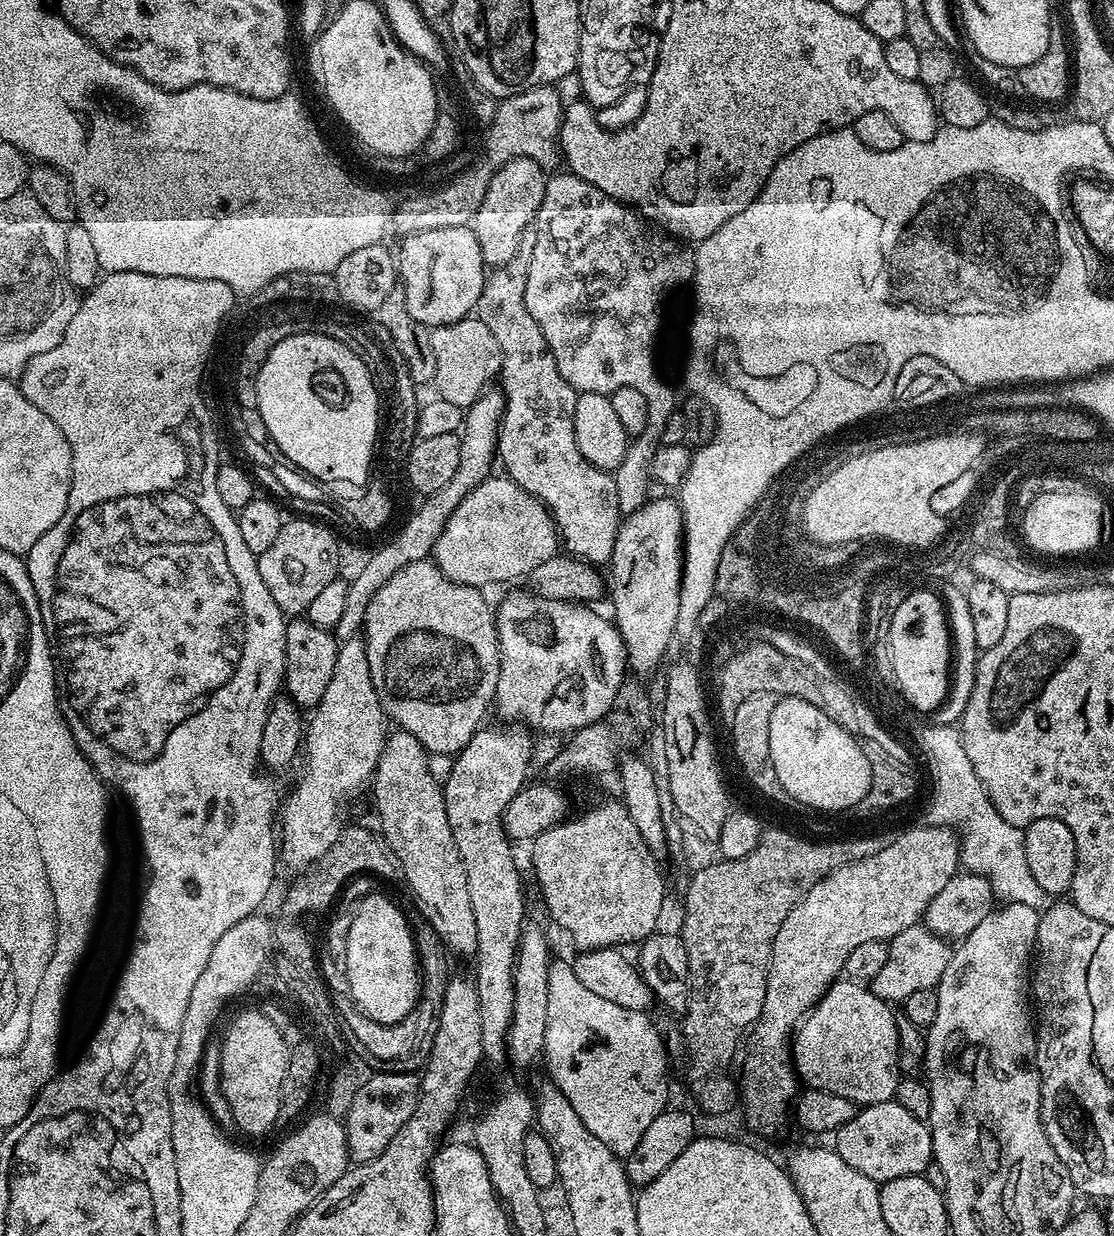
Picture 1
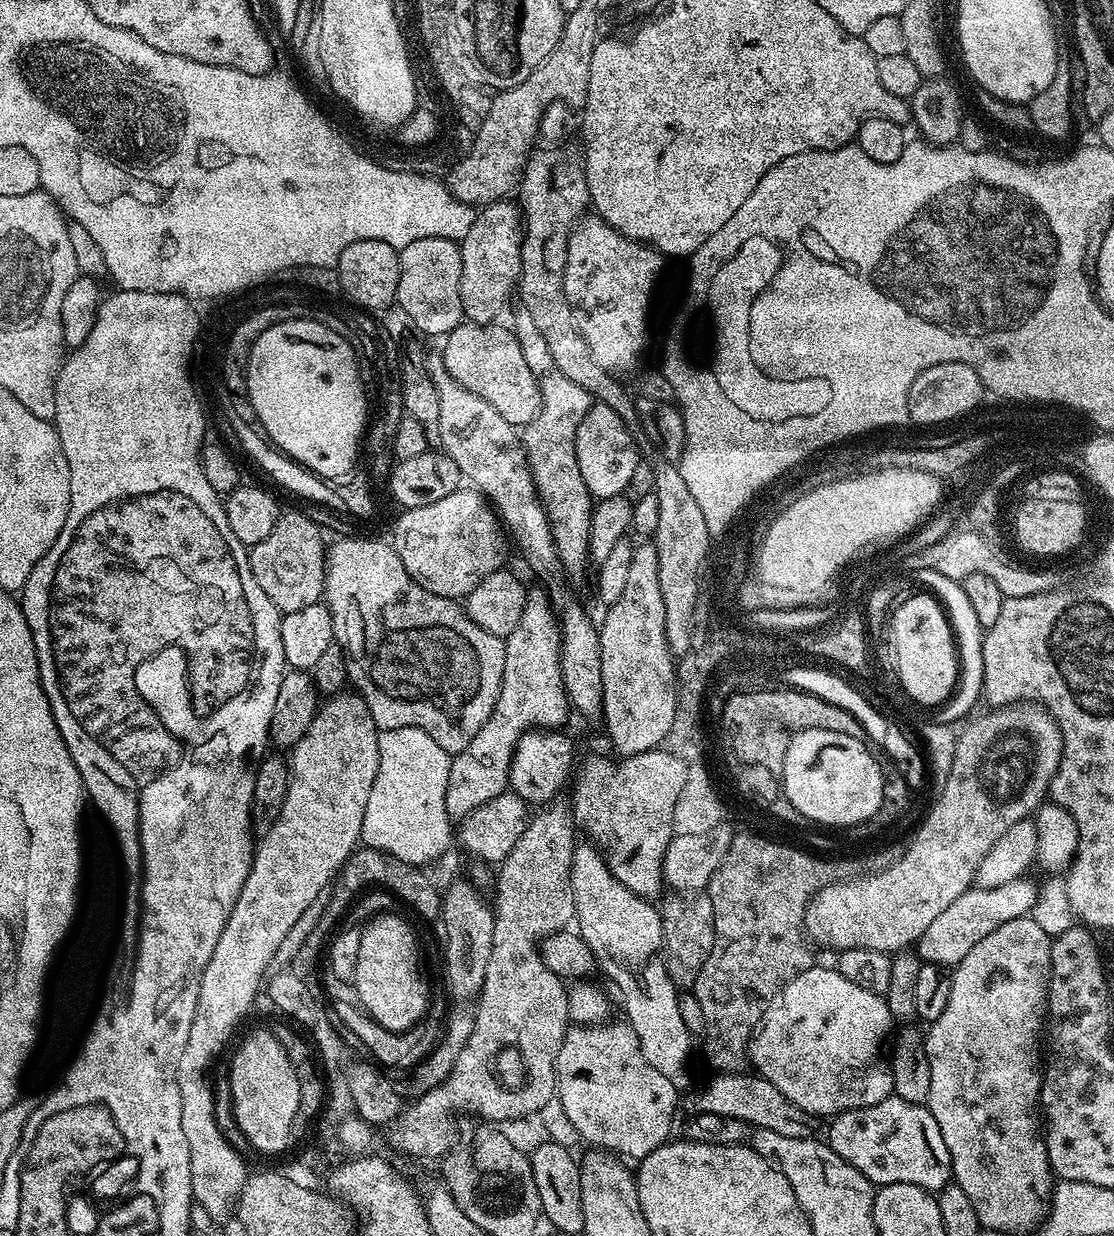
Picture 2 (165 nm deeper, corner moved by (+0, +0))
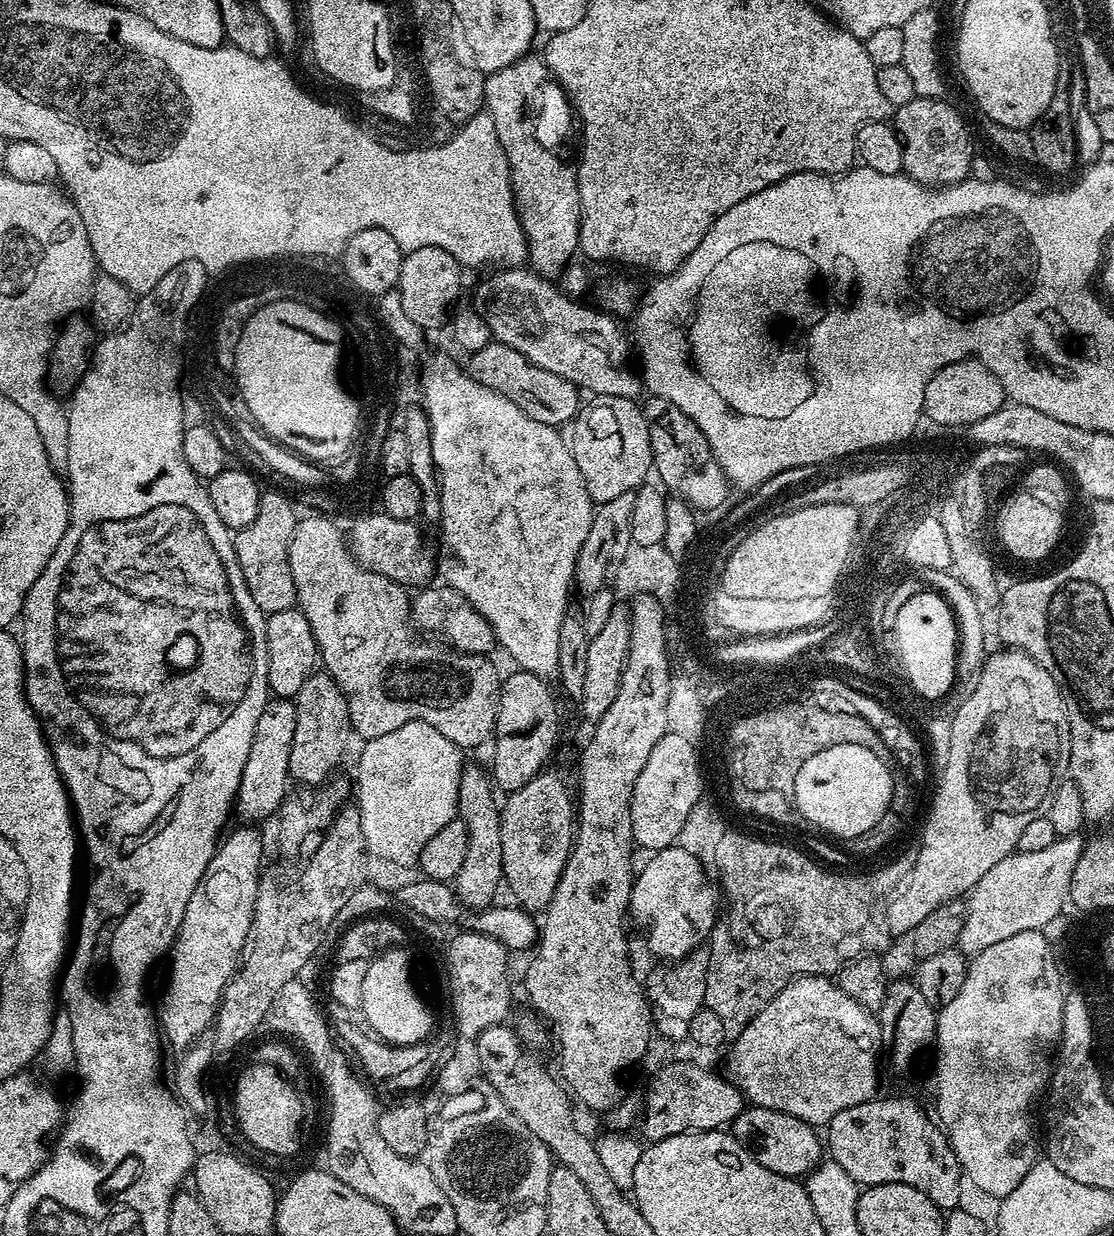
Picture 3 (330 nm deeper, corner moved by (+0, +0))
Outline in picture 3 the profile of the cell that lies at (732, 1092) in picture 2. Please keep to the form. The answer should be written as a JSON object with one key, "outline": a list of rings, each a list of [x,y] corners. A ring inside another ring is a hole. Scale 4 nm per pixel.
{"outline":[[[684,1060],[662,1065],[649,1082],[648,1093],[644,1096],[644,1117],[640,1120],[643,1139],[655,1142],[674,1138],[683,1132],[711,1132],[731,1125],[746,1107],[746,1101],[731,1079],[721,1076],[715,1076],[700,1064],[687,1064]]]}

